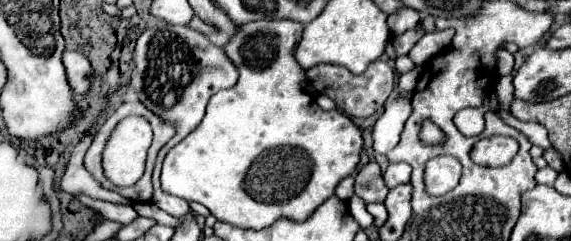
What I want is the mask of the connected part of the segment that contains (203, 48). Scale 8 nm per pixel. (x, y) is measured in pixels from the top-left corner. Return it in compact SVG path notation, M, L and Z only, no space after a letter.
M159 24L147 28L139 38L135 46L135 74L131 78L131 86L137 92L139 100L161 120L173 122L177 126L177 134L161 148L155 170L153 170L153 198L151 202L165 210L167 214L181 218L189 212L189 204L183 198L169 196L161 190L159 186L159 174L161 174L161 164L165 154L179 144L189 132L193 132L199 122L205 116L205 106L209 98L223 90L223 88L233 88L237 84L237 66L229 62L229 56L225 50L213 42L201 32L195 32L187 26L171 26L171 24Z

